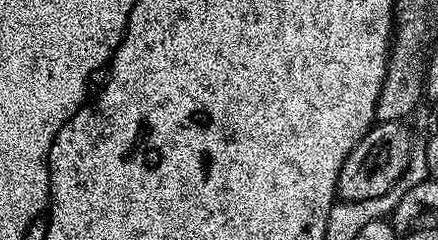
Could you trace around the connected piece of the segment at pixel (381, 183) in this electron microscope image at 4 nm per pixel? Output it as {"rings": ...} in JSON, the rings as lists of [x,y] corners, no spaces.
{"rings":[[[382,122],[373,125],[372,129],[366,132],[366,136],[362,136],[360,143],[350,152],[350,156],[346,156],[342,172],[338,176],[336,193],[343,201],[373,199],[374,196],[385,195],[394,188],[410,164],[414,134],[406,127],[404,122]]]}

